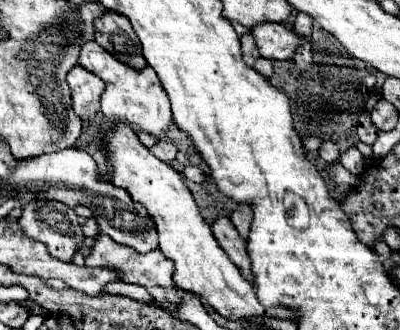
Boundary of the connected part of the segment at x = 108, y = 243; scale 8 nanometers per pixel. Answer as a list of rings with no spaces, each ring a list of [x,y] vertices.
[[[98,234],[94,238],[94,244],[90,246],[90,254],[86,256],[86,266],[110,266],[110,268],[116,268],[122,272],[122,278],[124,282],[132,282],[132,284],[140,284],[144,288],[164,288],[168,294],[166,294],[166,308],[168,312],[172,314],[174,310],[174,304],[178,304],[182,298],[180,290],[174,288],[174,282],[172,282],[172,264],[168,262],[166,256],[160,254],[160,250],[154,250],[154,252],[148,252],[148,254],[140,254],[136,250],[130,250],[130,246],[122,246],[122,244],[116,244],[112,238],[106,238],[104,234]]]

